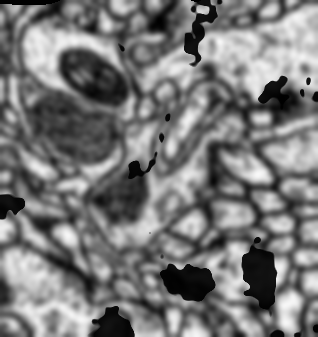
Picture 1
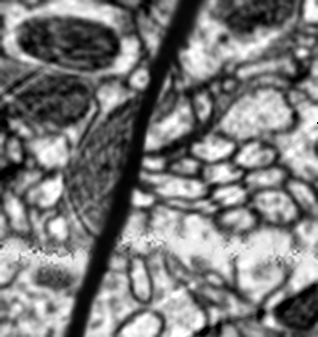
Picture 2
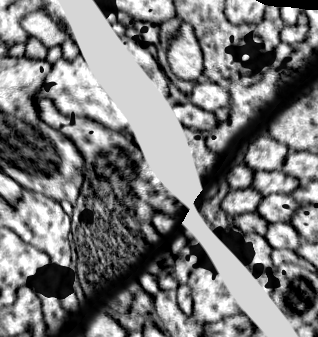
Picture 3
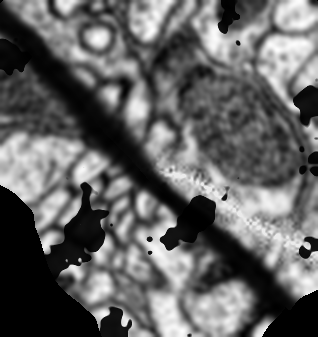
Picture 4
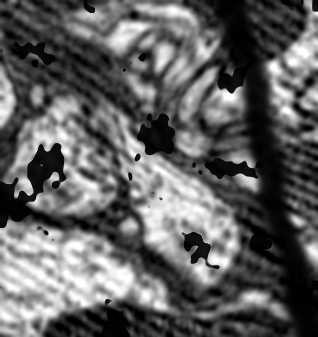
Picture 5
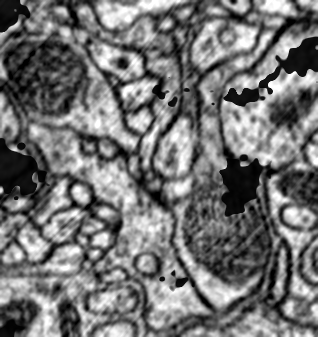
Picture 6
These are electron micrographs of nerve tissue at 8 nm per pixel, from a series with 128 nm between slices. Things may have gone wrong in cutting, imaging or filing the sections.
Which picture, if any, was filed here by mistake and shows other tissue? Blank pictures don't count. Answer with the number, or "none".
5

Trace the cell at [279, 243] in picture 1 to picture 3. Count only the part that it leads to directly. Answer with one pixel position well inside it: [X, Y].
[280, 235]

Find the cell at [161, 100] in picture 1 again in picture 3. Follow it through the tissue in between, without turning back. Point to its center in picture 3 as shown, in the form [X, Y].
[207, 97]

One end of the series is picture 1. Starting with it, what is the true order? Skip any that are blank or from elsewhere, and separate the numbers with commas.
1, 2, 3, 4, 6

